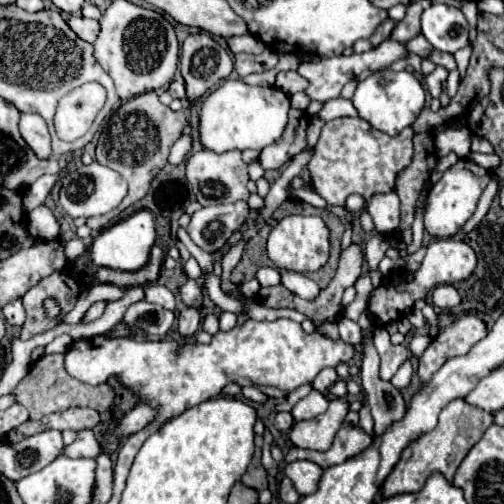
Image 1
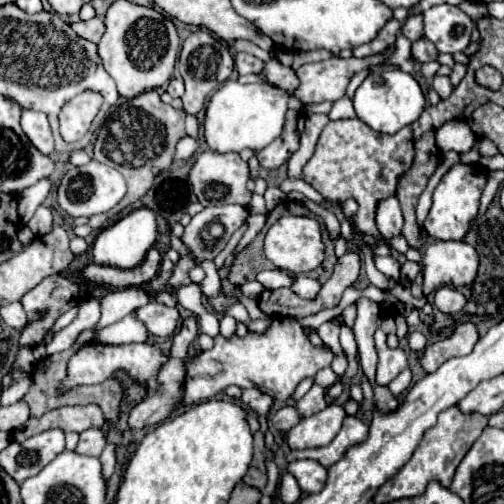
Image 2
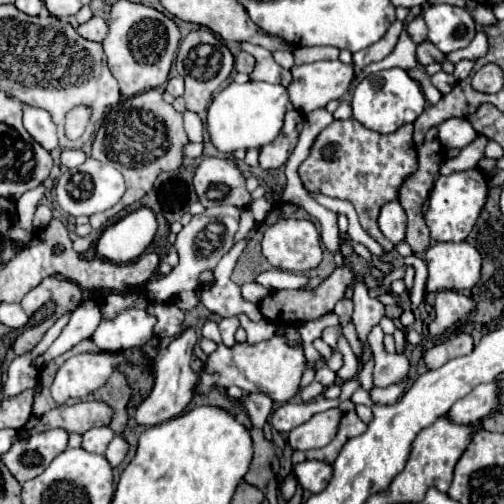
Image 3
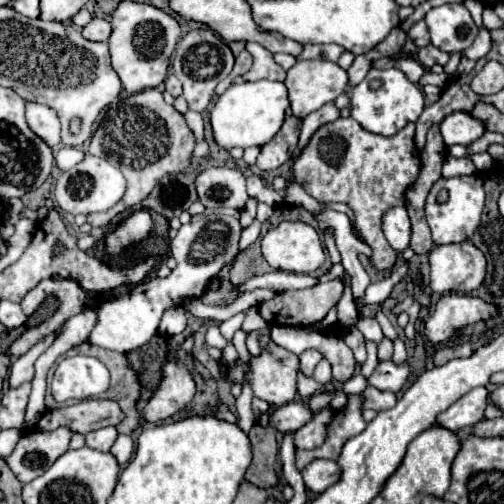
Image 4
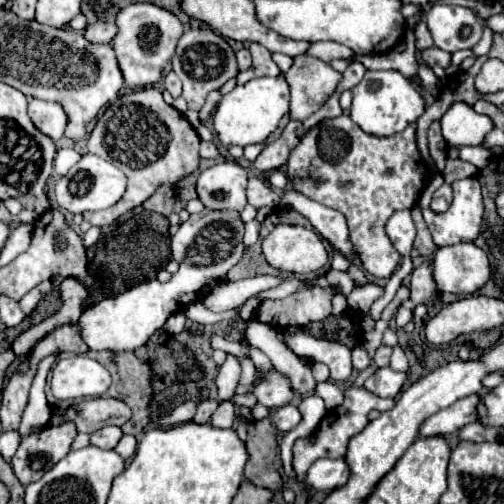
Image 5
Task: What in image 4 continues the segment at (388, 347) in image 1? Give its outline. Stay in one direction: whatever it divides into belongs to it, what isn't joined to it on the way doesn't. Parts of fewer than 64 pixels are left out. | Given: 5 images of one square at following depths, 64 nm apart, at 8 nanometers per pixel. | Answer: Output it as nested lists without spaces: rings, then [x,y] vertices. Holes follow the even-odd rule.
[[[358,320],[358,330],[364,334],[366,340],[374,342],[374,344],[380,344],[380,340],[384,338],[382,330],[380,330],[380,324],[376,320]],[[382,360],[382,362],[378,362],[374,374],[368,378],[368,384],[378,390],[400,392],[408,374],[410,374],[410,366],[406,362],[396,364],[392,360]]]

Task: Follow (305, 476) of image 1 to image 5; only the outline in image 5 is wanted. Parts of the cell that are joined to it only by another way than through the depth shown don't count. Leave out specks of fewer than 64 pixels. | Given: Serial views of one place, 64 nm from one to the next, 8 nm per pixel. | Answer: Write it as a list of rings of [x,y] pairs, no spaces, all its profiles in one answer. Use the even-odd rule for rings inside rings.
[[[342,458],[316,460],[306,474],[306,484],[320,492],[330,492],[332,488],[346,484],[346,480],[348,480],[348,464]]]

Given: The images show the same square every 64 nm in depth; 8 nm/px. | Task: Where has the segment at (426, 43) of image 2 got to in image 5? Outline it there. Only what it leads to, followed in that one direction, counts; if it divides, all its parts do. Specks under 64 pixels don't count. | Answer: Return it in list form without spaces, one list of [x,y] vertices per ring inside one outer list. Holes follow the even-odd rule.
[[[436,46],[422,50],[422,52],[420,52],[420,58],[422,58],[422,62],[424,62],[426,66],[430,66],[430,68],[432,68],[434,64],[438,64],[438,66],[442,66],[442,68],[446,68],[446,66],[450,64],[450,54],[444,52],[444,50],[440,50],[440,48],[436,48]]]

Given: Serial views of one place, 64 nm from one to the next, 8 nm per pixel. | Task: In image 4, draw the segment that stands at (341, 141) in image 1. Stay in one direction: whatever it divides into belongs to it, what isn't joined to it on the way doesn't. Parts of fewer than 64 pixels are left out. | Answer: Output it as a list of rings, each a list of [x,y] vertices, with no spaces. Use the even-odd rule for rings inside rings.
[[[338,118],[332,124],[324,124],[308,142],[304,152],[294,162],[294,176],[302,184],[302,188],[314,196],[318,202],[346,202],[354,208],[356,214],[356,228],[360,230],[364,242],[372,248],[372,262],[378,270],[392,268],[396,260],[394,248],[388,244],[388,240],[382,234],[382,214],[390,206],[402,206],[404,204],[404,192],[406,188],[416,180],[420,172],[420,154],[414,146],[414,124],[406,124],[400,132],[394,136],[380,136],[364,130],[354,118]]]

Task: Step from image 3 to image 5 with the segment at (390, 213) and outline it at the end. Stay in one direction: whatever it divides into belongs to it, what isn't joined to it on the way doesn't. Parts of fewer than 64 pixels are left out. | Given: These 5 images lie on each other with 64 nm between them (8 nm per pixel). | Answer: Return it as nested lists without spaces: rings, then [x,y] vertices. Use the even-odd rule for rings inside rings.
[[[396,210],[390,216],[390,220],[386,222],[386,234],[388,234],[392,246],[402,256],[410,256],[412,242],[416,236],[416,228],[414,228],[414,222],[410,218],[410,210]]]

